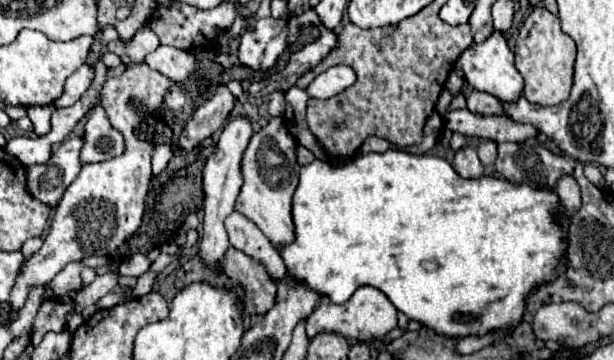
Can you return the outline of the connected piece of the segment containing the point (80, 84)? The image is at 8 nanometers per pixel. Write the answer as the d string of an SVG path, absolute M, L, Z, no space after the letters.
M81 65L67 81L63 87L63 95L53 103L55 107L69 107L73 103L79 101L79 97L87 91L87 87L91 85L93 79L93 67L91 65Z

